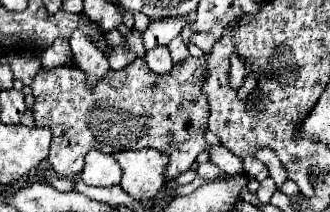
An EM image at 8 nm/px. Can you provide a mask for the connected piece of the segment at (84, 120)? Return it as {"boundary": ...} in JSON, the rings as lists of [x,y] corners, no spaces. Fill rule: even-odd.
{"boundary":[[[204,54],[202,58],[188,58],[182,66],[174,66],[172,72],[166,76],[152,74],[144,58],[136,58],[120,72],[112,72],[112,70],[106,72],[106,76],[94,88],[86,84],[86,76],[82,74],[82,70],[76,70],[70,66],[62,66],[54,70],[40,70],[32,82],[32,94],[36,98],[32,112],[34,112],[34,120],[38,126],[52,130],[48,162],[52,164],[56,174],[60,174],[62,178],[78,176],[84,166],[84,156],[90,150],[112,154],[116,150],[142,150],[142,148],[162,150],[168,156],[164,182],[172,182],[182,172],[190,170],[196,156],[204,150],[210,150],[202,138],[204,130],[208,128],[210,108],[208,108],[206,98],[200,94],[200,86],[208,74],[206,56],[208,54]]]}

